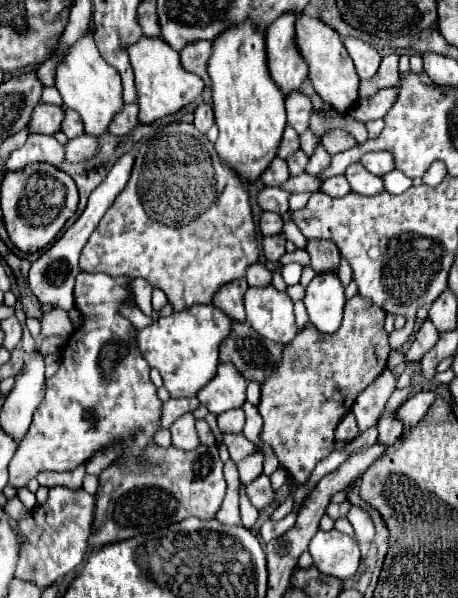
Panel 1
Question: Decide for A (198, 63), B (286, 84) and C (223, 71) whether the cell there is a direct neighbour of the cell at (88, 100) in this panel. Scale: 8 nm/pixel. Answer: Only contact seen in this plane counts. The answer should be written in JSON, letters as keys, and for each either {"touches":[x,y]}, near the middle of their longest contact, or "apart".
{"A":"apart","B":"apart","C":"apart"}

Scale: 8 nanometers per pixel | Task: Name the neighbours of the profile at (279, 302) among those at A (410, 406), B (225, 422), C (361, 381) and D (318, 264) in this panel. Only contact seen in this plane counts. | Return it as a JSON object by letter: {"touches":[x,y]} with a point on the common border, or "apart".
{"A":"apart","B":"apart","C":{"touches":[292,338]},"D":"apart"}

